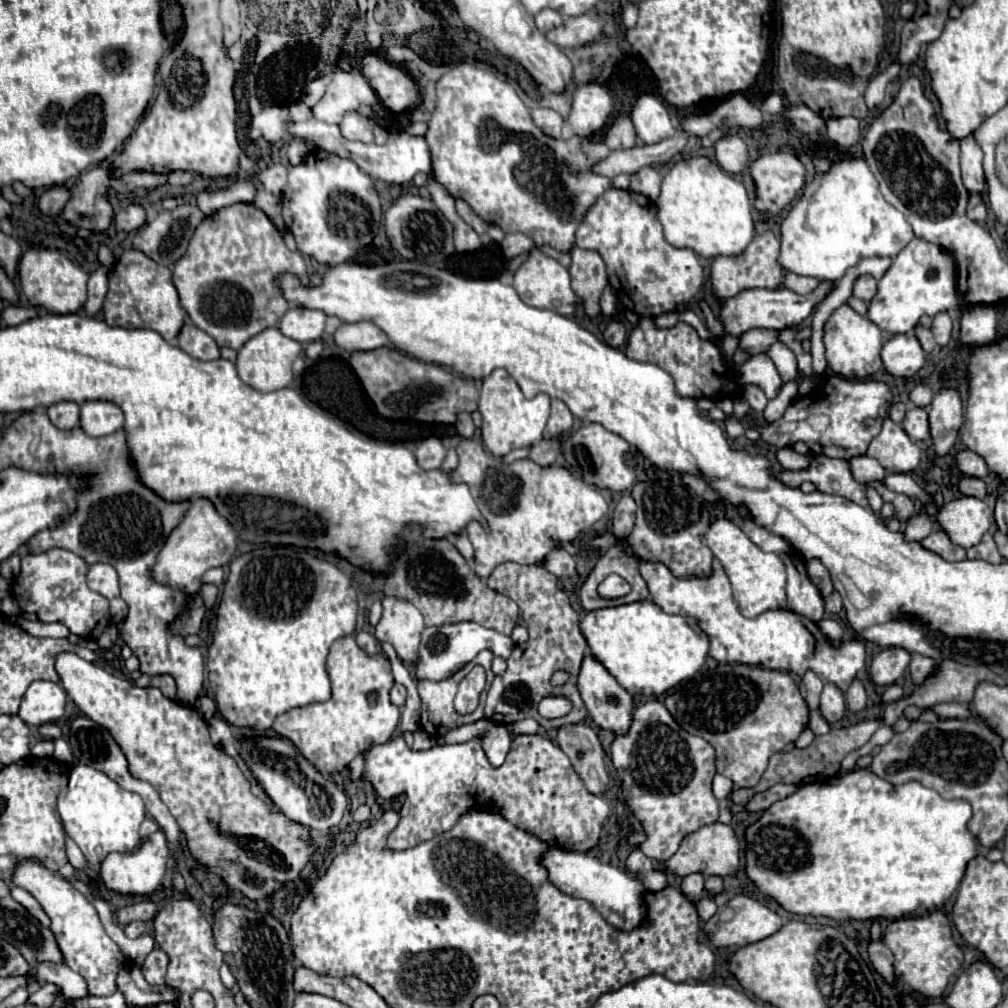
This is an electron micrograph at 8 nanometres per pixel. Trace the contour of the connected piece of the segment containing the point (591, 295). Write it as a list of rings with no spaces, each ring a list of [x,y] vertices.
[[[572,249],[572,267],[570,267],[572,287],[584,301],[586,315],[594,317],[600,314],[600,295],[608,285],[606,265],[596,251],[590,249]]]

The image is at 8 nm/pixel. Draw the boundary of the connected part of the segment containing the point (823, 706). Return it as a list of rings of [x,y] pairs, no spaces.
[[[832,683],[824,685],[822,697],[820,697],[820,711],[828,723],[836,723],[842,719],[846,711],[846,701],[844,701],[844,693],[836,685]]]

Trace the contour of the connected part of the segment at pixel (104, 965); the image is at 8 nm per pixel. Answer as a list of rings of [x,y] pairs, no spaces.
[[[36,859],[18,861],[10,881],[16,887],[26,889],[42,905],[42,909],[52,921],[50,929],[54,931],[58,947],[64,953],[64,963],[88,981],[90,995],[112,995],[116,991],[114,979],[122,967],[128,967],[128,959],[118,949],[118,945],[106,935],[94,905],[86,901],[86,897],[76,887],[72,887],[68,879],[58,873],[52,873]]]

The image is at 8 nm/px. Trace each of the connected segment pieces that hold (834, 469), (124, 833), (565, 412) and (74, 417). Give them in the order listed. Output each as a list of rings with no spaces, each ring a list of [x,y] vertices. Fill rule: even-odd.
[[[816,455],[812,459],[810,469],[806,471],[782,471],[778,479],[786,479],[790,487],[800,487],[804,481],[812,481],[818,491],[846,495],[846,499],[854,499],[854,503],[868,507],[868,499],[864,493],[864,485],[858,483],[844,459],[830,459],[826,455]]]
[[[76,765],[70,771],[68,787],[58,795],[58,815],[64,831],[76,841],[88,863],[98,865],[108,853],[132,851],[140,844],[138,829],[146,819],[146,809],[138,793],[122,789],[102,771],[88,765]]]
[[[552,399],[552,413],[548,417],[544,435],[546,437],[558,437],[562,433],[568,433],[574,425],[574,417],[570,413],[570,409],[560,401],[560,399]]]
[[[60,401],[50,405],[50,409],[46,409],[46,413],[50,413],[50,421],[58,427],[58,429],[72,429],[78,427],[78,413],[80,413],[80,405],[74,401]]]

